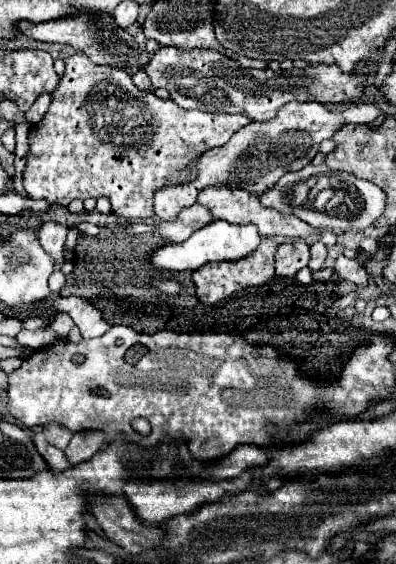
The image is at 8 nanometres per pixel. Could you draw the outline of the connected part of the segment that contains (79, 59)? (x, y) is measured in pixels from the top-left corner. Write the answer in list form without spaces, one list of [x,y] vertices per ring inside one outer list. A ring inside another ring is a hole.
[[[78,52],[78,54],[72,54],[66,58],[66,72],[58,84],[58,88],[54,90],[52,94],[52,104],[50,104],[50,110],[46,112],[46,116],[30,126],[30,132],[28,132],[28,154],[26,154],[26,166],[24,166],[24,172],[22,172],[22,182],[24,182],[24,190],[30,198],[34,200],[48,200],[50,204],[60,204],[60,206],[68,206],[74,198],[80,198],[80,200],[86,200],[86,198],[100,198],[100,196],[106,196],[110,198],[112,202],[112,212],[118,214],[118,216],[124,216],[128,220],[134,220],[134,218],[152,218],[154,216],[154,210],[152,210],[152,194],[156,188],[164,186],[166,180],[172,180],[172,182],[180,182],[180,180],[186,180],[194,174],[180,174],[182,168],[186,168],[186,164],[200,156],[202,152],[214,148],[214,146],[222,146],[226,144],[234,132],[238,132],[240,128],[244,128],[246,124],[250,124],[252,120],[246,116],[246,114],[206,114],[206,112],[200,112],[200,110],[184,110],[180,108],[178,104],[174,104],[172,100],[160,100],[154,92],[150,90],[140,90],[134,86],[130,74],[126,74],[124,70],[116,70],[112,66],[98,66],[94,64],[86,54]]]

